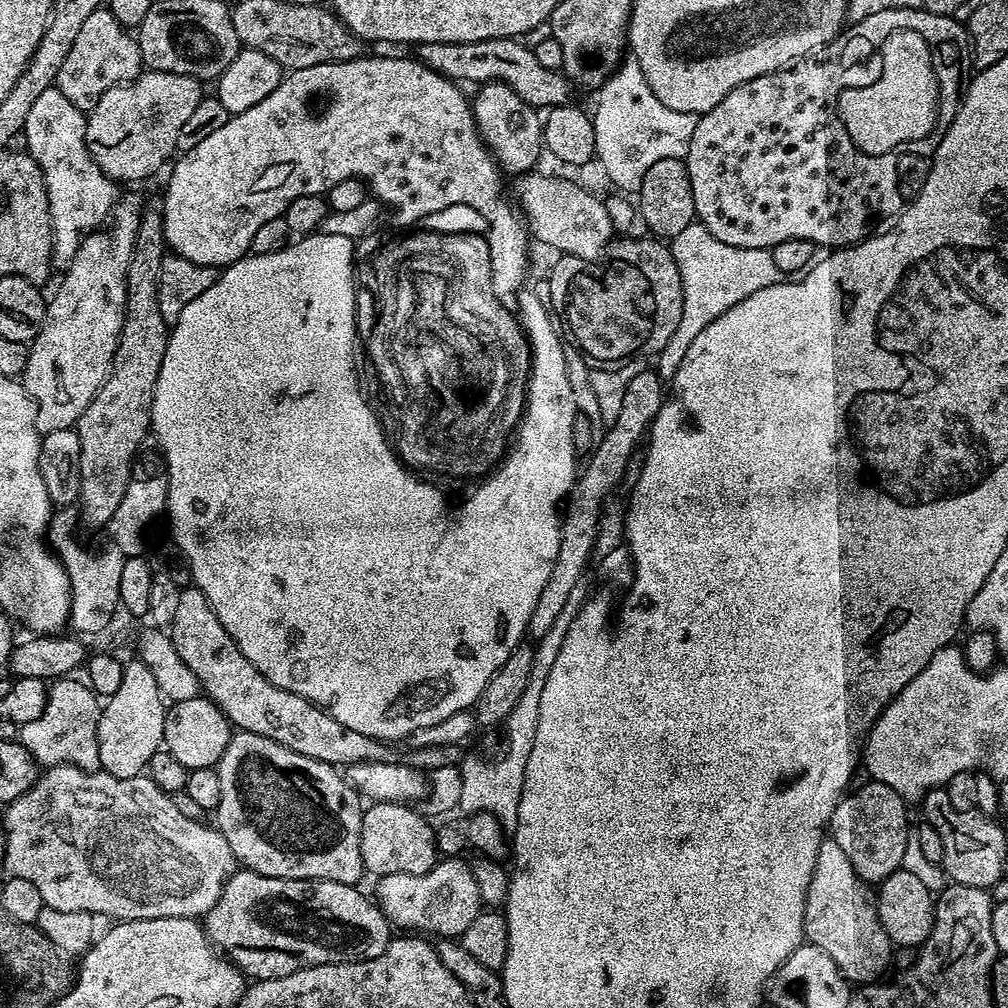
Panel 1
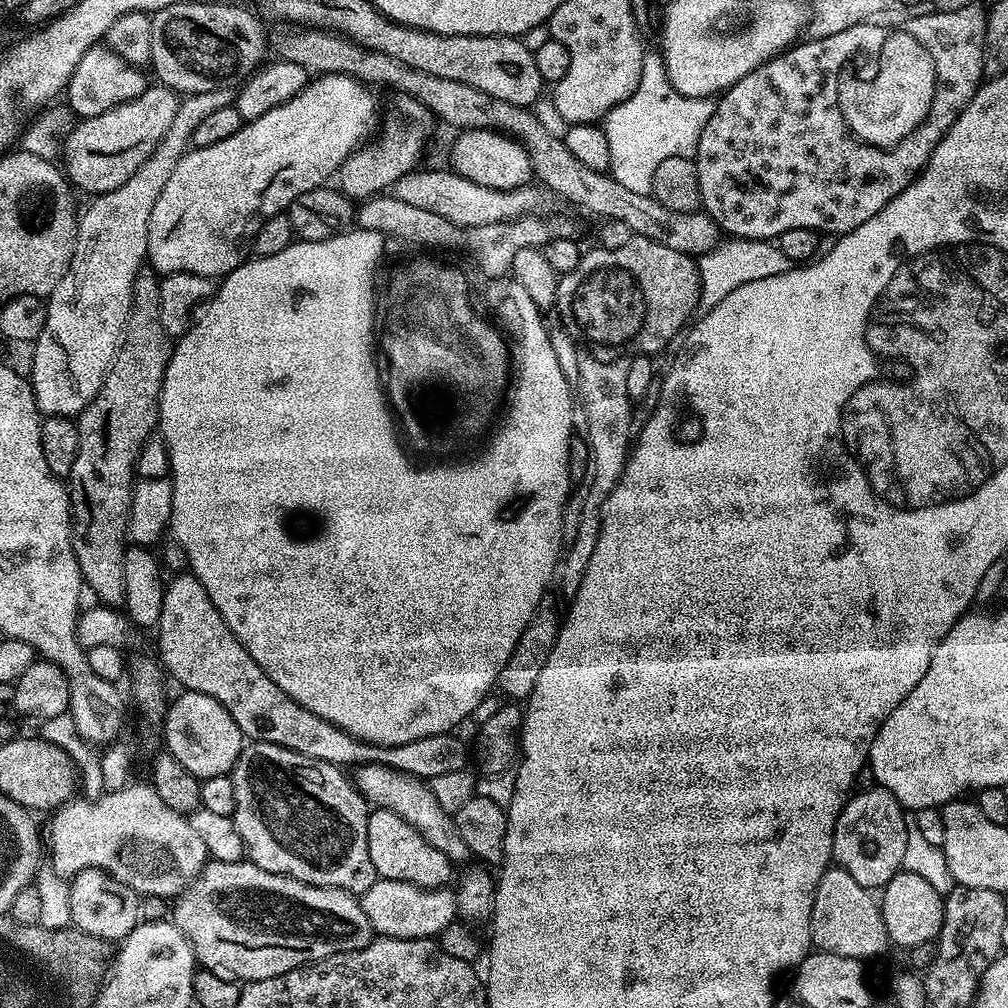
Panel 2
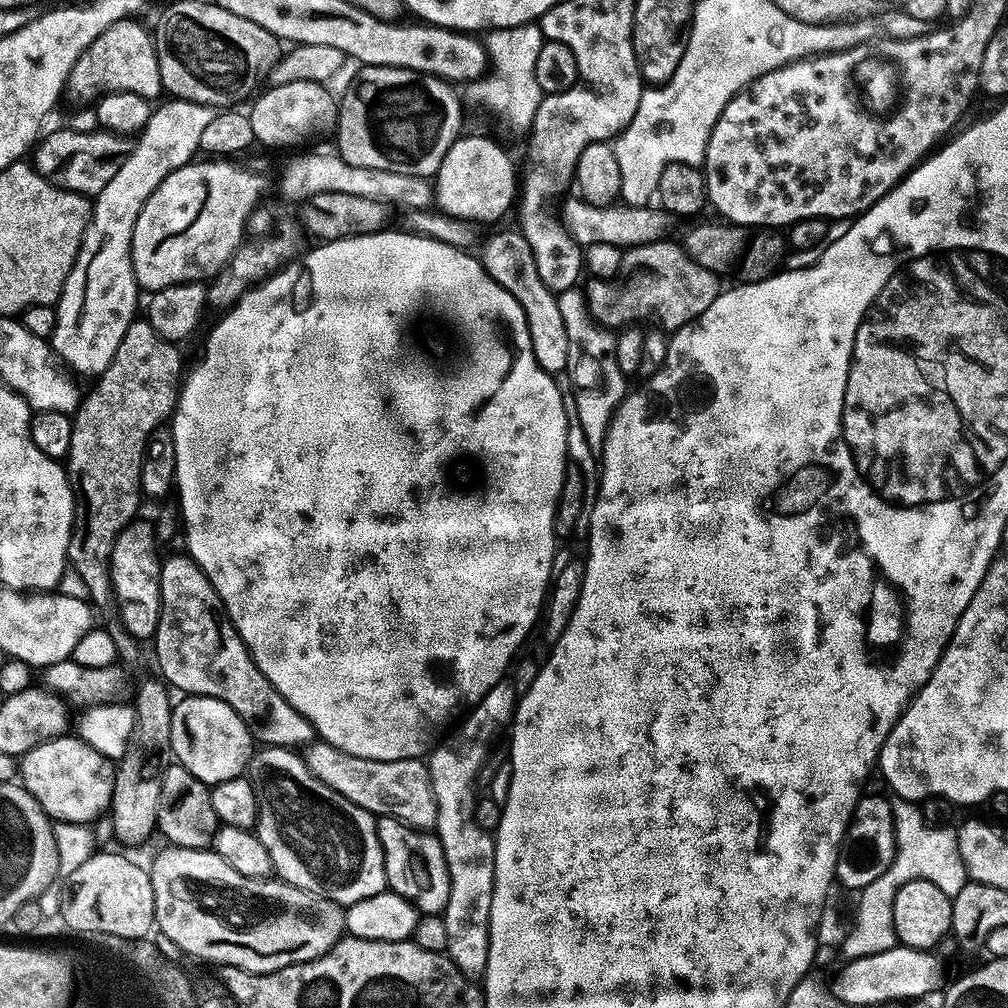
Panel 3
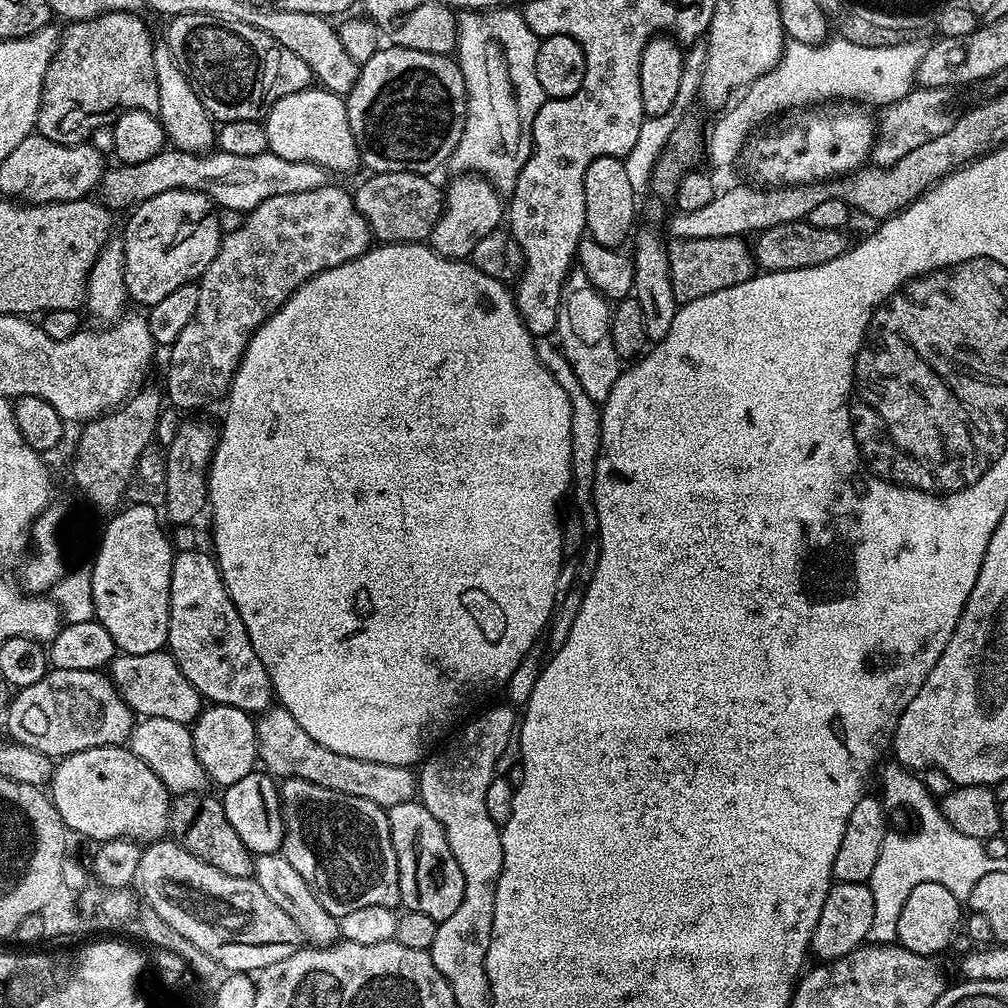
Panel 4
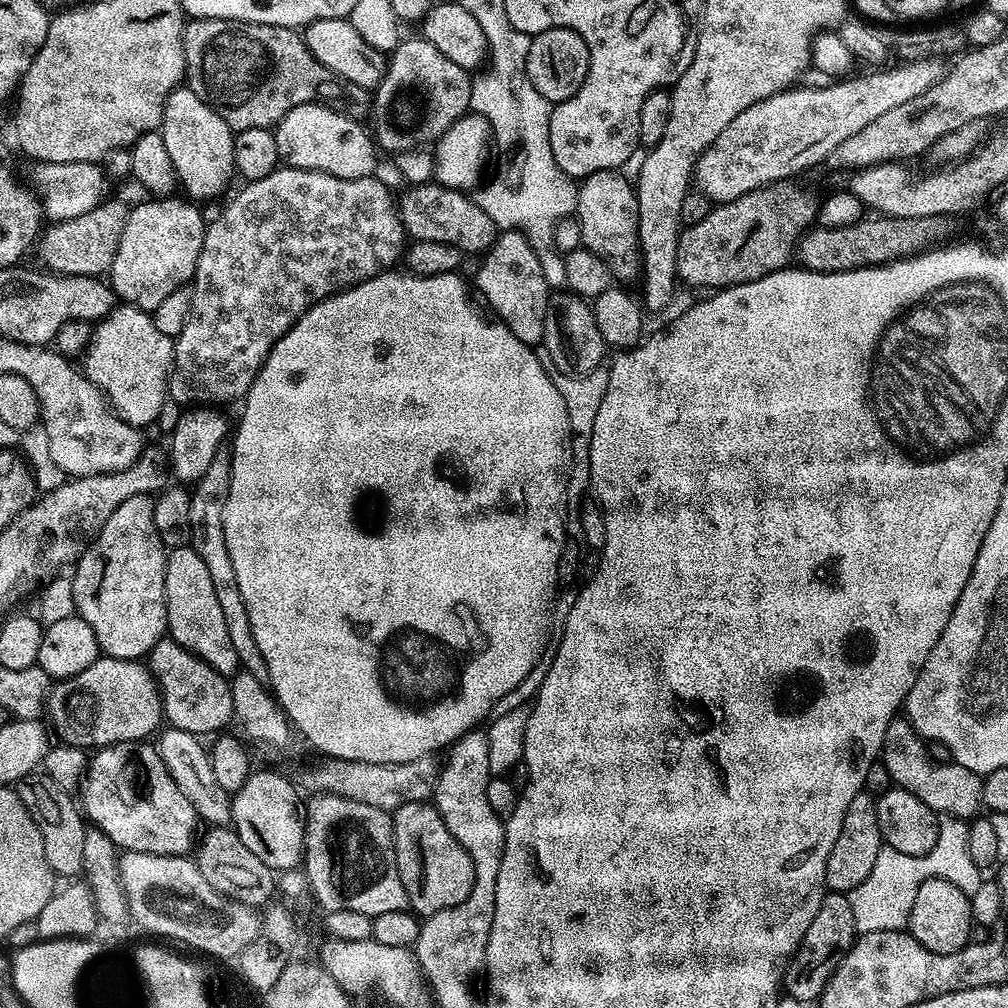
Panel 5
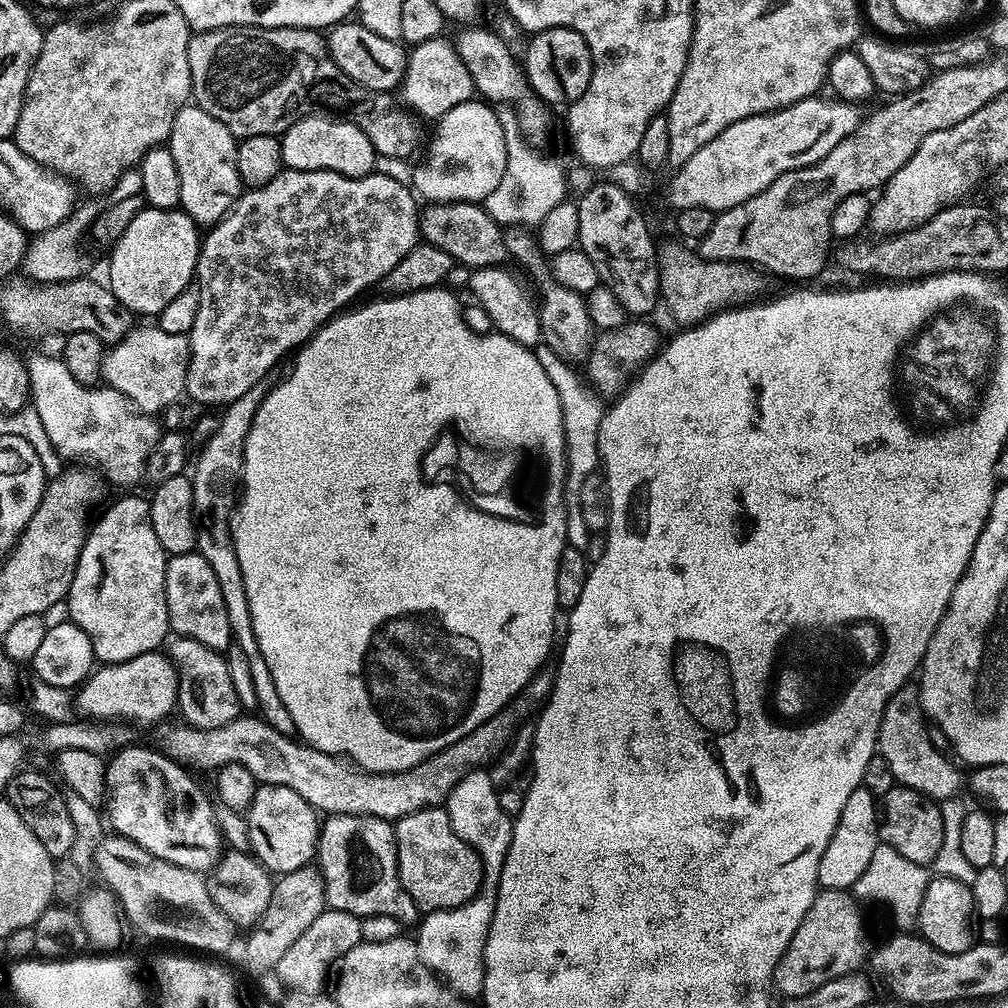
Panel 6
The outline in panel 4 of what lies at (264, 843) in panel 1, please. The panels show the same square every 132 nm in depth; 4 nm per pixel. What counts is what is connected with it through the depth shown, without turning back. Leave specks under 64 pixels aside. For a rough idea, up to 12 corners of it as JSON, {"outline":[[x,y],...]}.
{"outline":[[279,785],[282,854],[334,917],[400,904],[388,813]]}

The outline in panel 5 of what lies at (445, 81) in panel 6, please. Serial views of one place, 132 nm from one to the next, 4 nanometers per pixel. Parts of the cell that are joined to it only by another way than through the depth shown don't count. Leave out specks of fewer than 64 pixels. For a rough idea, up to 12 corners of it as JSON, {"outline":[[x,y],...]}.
{"outline":[[401,39],[370,96],[384,154],[435,145],[472,106],[469,69]]}

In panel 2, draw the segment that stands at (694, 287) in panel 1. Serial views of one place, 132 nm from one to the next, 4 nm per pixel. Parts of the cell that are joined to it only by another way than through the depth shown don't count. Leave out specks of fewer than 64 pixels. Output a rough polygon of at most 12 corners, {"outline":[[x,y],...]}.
{"outline":[[732,238],[699,257],[699,307],[794,265],[772,240]]}

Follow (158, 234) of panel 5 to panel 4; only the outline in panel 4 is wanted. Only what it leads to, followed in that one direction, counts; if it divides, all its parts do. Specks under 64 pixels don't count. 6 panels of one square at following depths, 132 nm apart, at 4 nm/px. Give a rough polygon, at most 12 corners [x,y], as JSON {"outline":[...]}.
{"outline":[[166,190],[122,233],[129,301],[199,281],[220,249],[209,196]]}

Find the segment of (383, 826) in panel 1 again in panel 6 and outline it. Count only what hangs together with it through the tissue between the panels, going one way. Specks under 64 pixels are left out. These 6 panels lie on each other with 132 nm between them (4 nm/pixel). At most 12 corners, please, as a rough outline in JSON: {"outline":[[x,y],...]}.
{"outline":[[443,807],[395,821],[402,886],[421,913],[462,906],[480,856]]}

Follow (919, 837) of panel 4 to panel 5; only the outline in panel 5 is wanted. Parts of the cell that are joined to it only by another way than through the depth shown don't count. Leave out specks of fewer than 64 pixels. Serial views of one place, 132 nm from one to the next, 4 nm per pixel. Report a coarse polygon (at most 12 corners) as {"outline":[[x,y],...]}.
{"outline":[[945,815],[924,856],[881,846],[846,894],[857,933],[907,929],[930,878],[968,897],[982,870],[968,824]]}

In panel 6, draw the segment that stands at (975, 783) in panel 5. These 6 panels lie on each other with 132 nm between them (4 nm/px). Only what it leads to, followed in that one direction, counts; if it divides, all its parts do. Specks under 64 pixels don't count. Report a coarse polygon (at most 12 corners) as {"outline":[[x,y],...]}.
{"outline":[[919,689],[883,711],[877,751],[897,785],[939,802],[960,774],[934,750]]}

